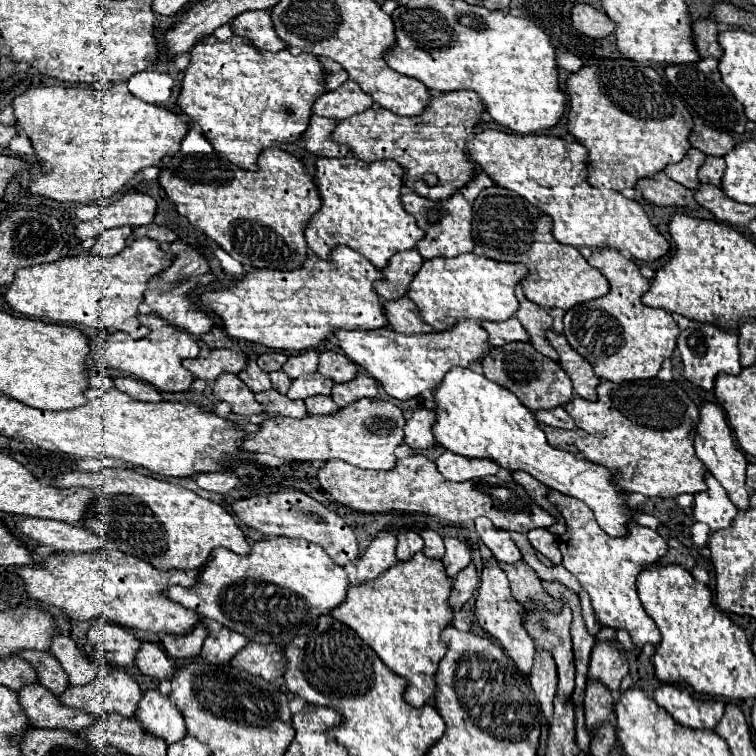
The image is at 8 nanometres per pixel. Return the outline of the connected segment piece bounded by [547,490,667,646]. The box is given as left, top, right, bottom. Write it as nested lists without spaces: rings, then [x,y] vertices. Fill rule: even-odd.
[[[549,490],[547,500],[557,506],[567,524],[565,534],[559,538],[559,550],[563,554],[561,564],[579,580],[583,590],[589,594],[595,618],[603,626],[611,626],[615,630],[617,628],[627,630],[635,646],[643,646],[645,642],[657,644],[659,630],[655,628],[655,622],[647,616],[645,608],[641,606],[641,600],[637,598],[635,580],[641,568],[655,564],[667,552],[667,542],[655,530],[643,528],[635,520],[627,524],[625,536],[613,538],[601,530],[593,512],[583,502],[559,494],[555,490]]]

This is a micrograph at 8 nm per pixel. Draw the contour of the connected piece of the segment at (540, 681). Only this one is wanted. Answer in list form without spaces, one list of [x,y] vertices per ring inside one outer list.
[[[537,650],[535,664],[529,674],[531,688],[537,696],[537,702],[541,706],[541,712],[547,722],[553,718],[553,698],[557,692],[557,670],[551,654],[547,650]]]

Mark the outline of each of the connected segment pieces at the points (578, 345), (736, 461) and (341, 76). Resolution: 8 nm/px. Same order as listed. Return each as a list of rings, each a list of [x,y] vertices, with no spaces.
[[[601,248],[595,250],[589,258],[589,262],[609,280],[611,290],[603,296],[603,298],[595,298],[591,302],[583,302],[577,304],[573,308],[567,310],[565,320],[563,320],[563,334],[567,338],[567,342],[571,344],[571,348],[575,348],[575,352],[583,354],[585,360],[591,362],[595,374],[603,380],[611,380],[611,382],[623,382],[623,380],[645,380],[645,378],[655,378],[663,360],[671,358],[673,350],[675,350],[675,342],[679,336],[679,326],[673,320],[673,316],[667,310],[659,310],[659,308],[649,308],[645,304],[641,304],[641,294],[647,292],[649,288],[649,280],[641,276],[639,266],[629,260],[627,256],[623,256],[619,250],[615,248]]]
[[[701,402],[699,424],[697,424],[697,432],[695,432],[695,452],[697,452],[697,458],[707,466],[707,470],[727,490],[731,502],[737,508],[749,508],[749,492],[745,486],[745,466],[747,466],[745,454],[739,448],[735,448],[735,442],[733,442],[729,426],[727,426],[725,414],[713,402]]]
[[[319,58],[319,62],[323,64],[323,84],[327,90],[335,90],[347,80],[347,72],[337,62],[329,58]]]

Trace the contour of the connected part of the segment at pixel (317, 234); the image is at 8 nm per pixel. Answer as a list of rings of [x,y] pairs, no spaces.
[[[355,156],[345,158],[319,158],[315,168],[315,186],[321,196],[321,208],[311,216],[305,226],[305,240],[309,248],[317,256],[327,256],[335,244],[345,244],[355,252],[363,254],[375,268],[385,268],[389,258],[399,250],[411,250],[417,240],[423,238],[421,228],[415,224],[415,218],[409,216],[401,206],[401,174],[403,168],[395,160],[377,160],[377,162],[363,162]]]

